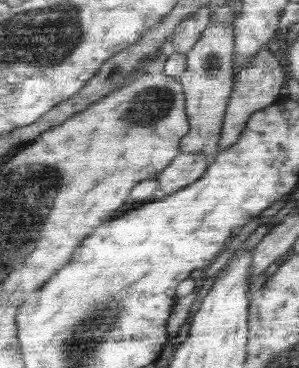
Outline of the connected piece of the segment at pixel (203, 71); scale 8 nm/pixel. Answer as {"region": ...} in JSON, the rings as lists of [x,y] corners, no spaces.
{"region":[[[209,21],[207,28],[201,32],[199,41],[186,53],[187,68],[179,75],[179,80],[184,85],[191,131],[180,141],[180,150],[183,153],[217,156],[217,143],[220,143],[224,116],[227,115],[232,88],[235,87],[235,41],[233,22]]]}

